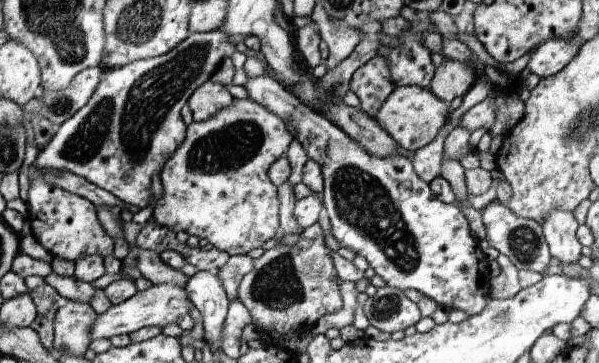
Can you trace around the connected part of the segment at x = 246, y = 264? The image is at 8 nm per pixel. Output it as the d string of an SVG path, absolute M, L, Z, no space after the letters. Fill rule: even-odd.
M248 255L229 256L227 263L213 271L215 277L221 281L223 289L230 301L238 299L239 285L243 277L253 269L254 259Z

